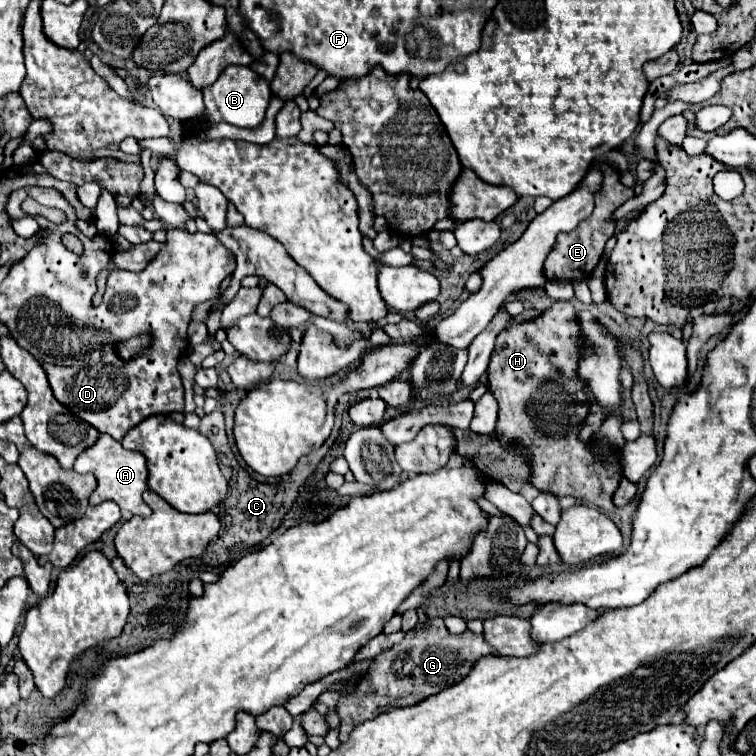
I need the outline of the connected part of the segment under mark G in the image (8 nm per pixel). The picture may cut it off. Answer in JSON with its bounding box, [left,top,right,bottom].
[336,618,498,742]

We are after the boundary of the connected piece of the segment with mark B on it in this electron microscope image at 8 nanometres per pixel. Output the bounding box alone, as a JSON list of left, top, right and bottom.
[202,66,272,128]

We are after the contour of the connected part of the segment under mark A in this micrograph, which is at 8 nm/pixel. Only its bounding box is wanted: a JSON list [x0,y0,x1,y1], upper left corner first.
[74,434,150,516]

